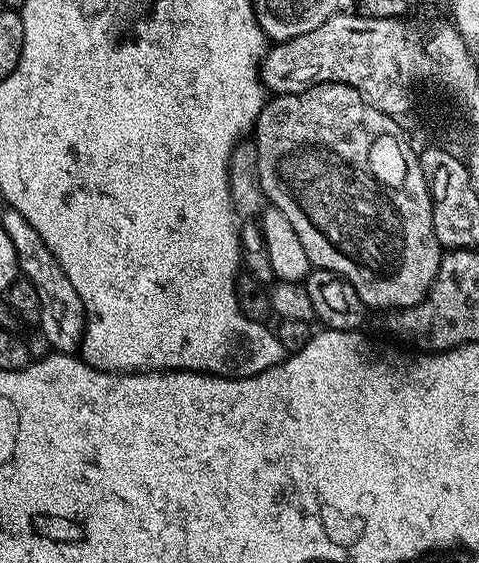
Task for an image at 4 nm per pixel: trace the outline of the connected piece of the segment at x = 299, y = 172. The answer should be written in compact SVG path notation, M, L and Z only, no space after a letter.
M322 83L304 92L279 94L271 98L258 114L252 132L252 142L256 145L258 158L258 184L262 187L263 196L268 200L269 206L280 209L280 213L284 213L284 217L292 221L292 229L296 229L300 242L304 244L304 253L308 253L311 268L331 271L342 279L347 279L367 308L401 309L416 305L428 293L444 254L444 248L436 241L436 229L432 225L432 205L424 173L420 169L419 152L410 148L398 123L401 122L395 116L385 115L380 109L376 109L356 88L349 87L348 84Z

